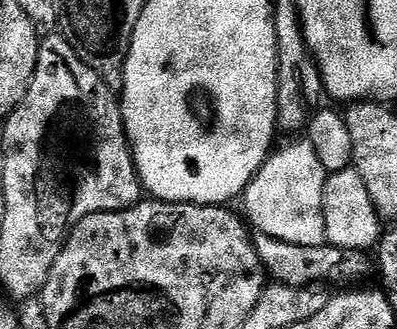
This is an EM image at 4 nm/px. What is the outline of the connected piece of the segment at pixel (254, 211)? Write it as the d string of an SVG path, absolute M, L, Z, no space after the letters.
M309 140L290 141L293 141L290 145L282 149L280 146L270 153L263 167L251 179L243 194L244 216L257 233L283 239L283 243L299 243L303 247L324 245L323 187L327 174Z

